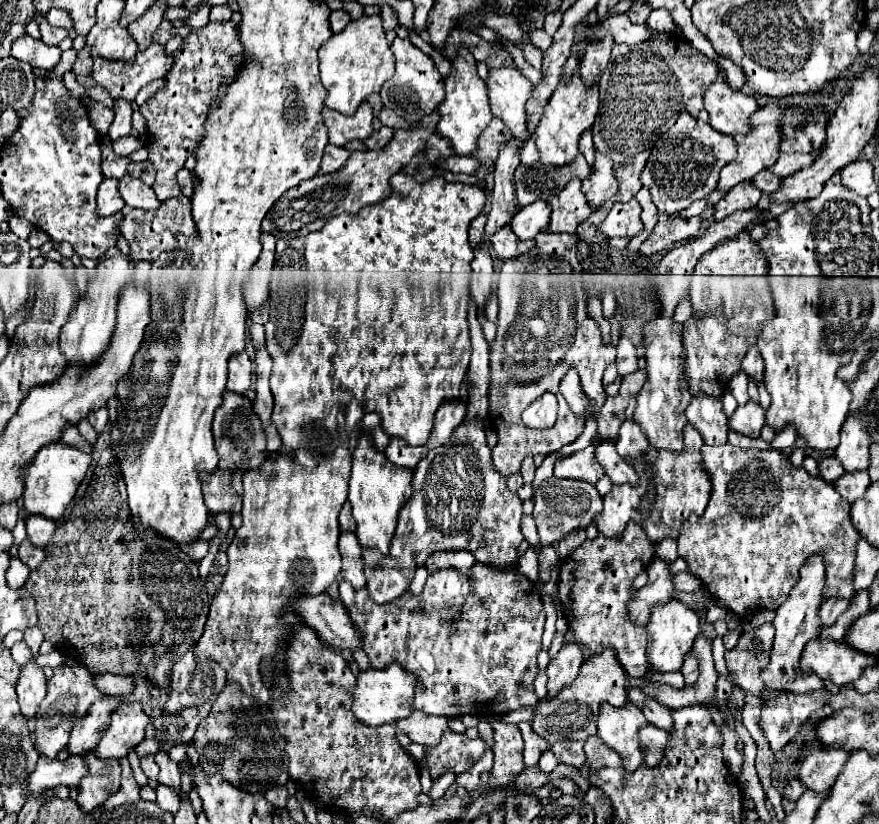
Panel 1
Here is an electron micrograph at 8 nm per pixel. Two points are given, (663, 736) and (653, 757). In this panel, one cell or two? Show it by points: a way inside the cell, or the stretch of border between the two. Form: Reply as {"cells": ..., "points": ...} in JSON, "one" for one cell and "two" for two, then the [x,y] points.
{"cells":"one","points":[[655,747]]}

